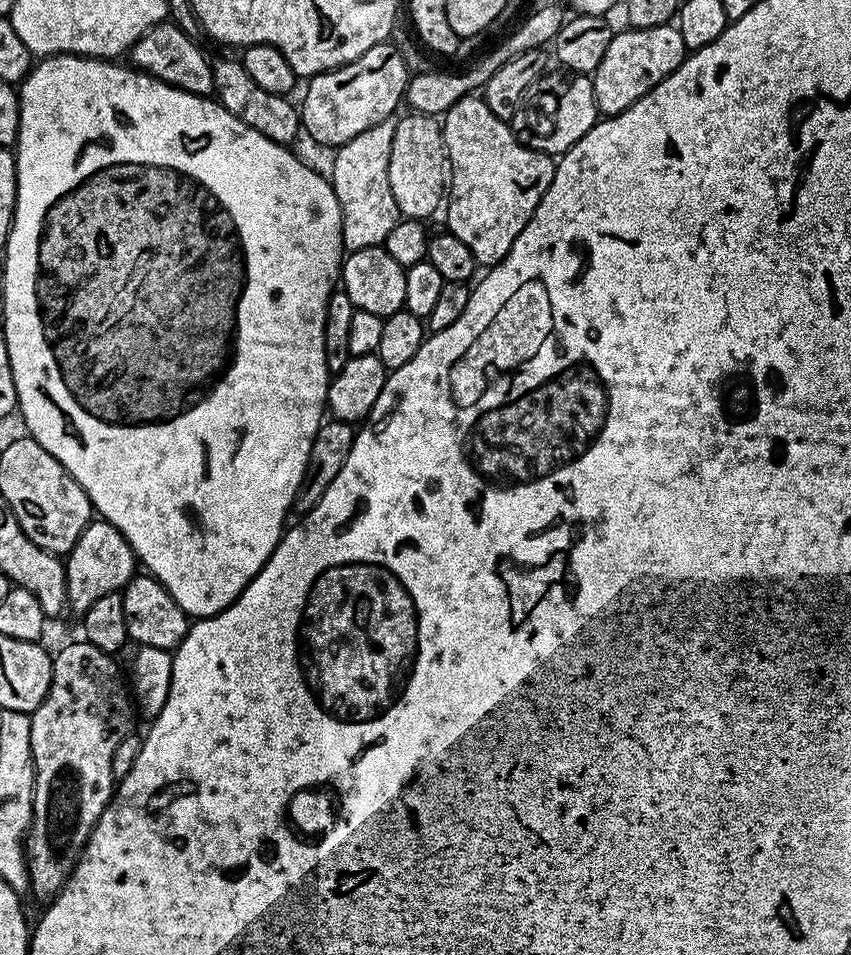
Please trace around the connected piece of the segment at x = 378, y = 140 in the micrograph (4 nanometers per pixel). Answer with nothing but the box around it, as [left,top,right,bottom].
[330,113,402,251]

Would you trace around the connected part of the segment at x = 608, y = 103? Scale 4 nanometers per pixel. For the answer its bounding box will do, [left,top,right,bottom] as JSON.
[591,24,686,117]

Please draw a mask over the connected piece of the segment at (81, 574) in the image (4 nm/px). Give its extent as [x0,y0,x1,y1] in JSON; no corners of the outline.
[64,518,138,614]

